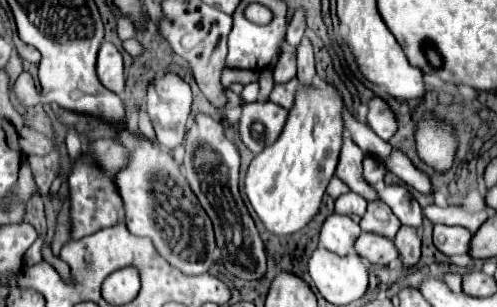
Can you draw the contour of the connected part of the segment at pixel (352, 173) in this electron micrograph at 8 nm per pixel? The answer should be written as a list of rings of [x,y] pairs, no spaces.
[[[349,135],[343,137],[343,147],[341,147],[341,155],[339,155],[339,165],[337,165],[337,171],[335,175],[347,183],[347,187],[359,195],[363,195],[367,201],[371,199],[377,199],[377,191],[373,187],[367,187],[367,183],[363,183],[363,167],[361,167],[361,161],[363,161],[363,151],[351,141]]]

